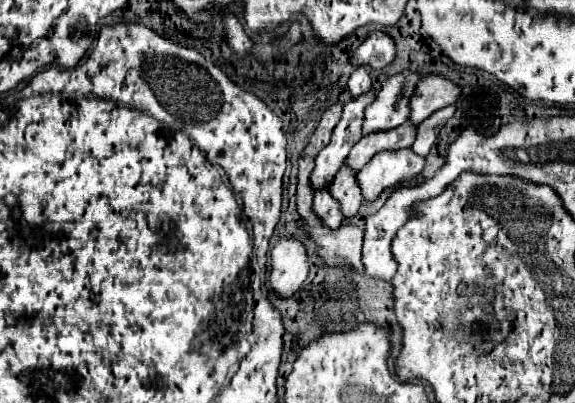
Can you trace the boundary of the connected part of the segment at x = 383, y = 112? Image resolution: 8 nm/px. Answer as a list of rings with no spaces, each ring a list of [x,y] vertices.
[[[403,70],[395,76],[389,76],[381,90],[377,92],[377,98],[371,106],[365,110],[365,122],[363,122],[363,134],[377,132],[377,130],[389,130],[403,122],[407,122],[407,104],[411,100],[411,92],[415,90],[415,84],[421,80],[419,70]]]

